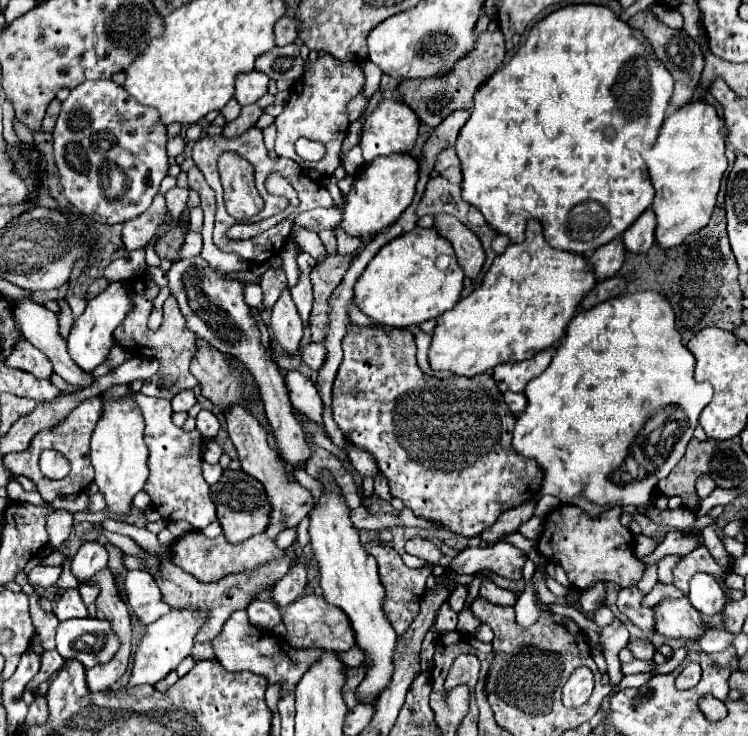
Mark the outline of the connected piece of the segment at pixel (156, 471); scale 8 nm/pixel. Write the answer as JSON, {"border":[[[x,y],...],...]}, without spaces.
{"border":[[[141,393],[133,395],[131,397],[139,409],[141,409],[141,415],[145,419],[145,445],[149,449],[149,479],[145,483],[145,491],[151,495],[151,501],[153,501],[153,507],[161,513],[161,517],[165,521],[177,521],[177,519],[185,519],[193,525],[193,529],[205,529],[209,523],[215,521],[215,503],[211,501],[211,495],[209,495],[209,485],[207,481],[203,479],[203,471],[201,471],[201,463],[203,463],[203,451],[201,451],[201,445],[205,445],[205,437],[193,429],[193,431],[183,431],[179,427],[173,425],[171,421],[171,403],[167,399],[151,399],[151,397],[145,397]]]}

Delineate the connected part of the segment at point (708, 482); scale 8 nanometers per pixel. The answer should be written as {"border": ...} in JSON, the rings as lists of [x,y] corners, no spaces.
{"border":[[[701,475],[696,482],[696,492],[699,498],[699,505],[692,510],[694,514],[696,514],[701,506],[701,502],[705,497],[709,497],[711,493],[713,493],[713,489],[715,489],[717,485],[715,485],[715,481],[711,479],[711,477],[707,477],[707,475]]]}

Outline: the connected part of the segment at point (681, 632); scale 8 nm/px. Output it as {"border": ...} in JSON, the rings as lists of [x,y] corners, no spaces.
{"border":[[[687,597],[681,599],[661,599],[655,607],[655,629],[667,637],[675,639],[697,639],[703,621],[699,619],[697,609],[689,603]]]}

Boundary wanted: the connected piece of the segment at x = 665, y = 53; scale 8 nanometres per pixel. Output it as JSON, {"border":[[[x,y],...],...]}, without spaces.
{"border":[[[645,9],[645,11],[639,11],[637,15],[633,15],[629,19],[629,25],[637,27],[645,33],[645,37],[649,39],[651,47],[655,49],[655,55],[659,57],[659,61],[663,61],[663,65],[667,65],[667,69],[671,69],[671,75],[675,77],[675,91],[673,91],[673,97],[671,97],[671,107],[677,109],[677,107],[683,107],[685,103],[689,103],[693,99],[695,87],[699,85],[701,71],[705,67],[705,59],[703,59],[699,45],[695,41],[691,41],[691,37],[685,31],[671,29],[671,27],[663,25],[651,9]]]}

